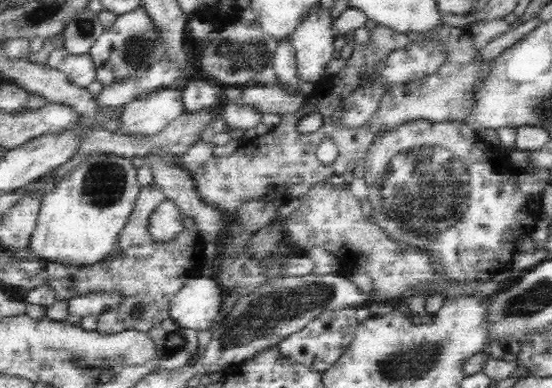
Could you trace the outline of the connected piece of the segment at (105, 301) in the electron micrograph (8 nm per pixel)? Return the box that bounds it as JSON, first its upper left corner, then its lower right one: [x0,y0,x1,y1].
[69,289,127,318]

